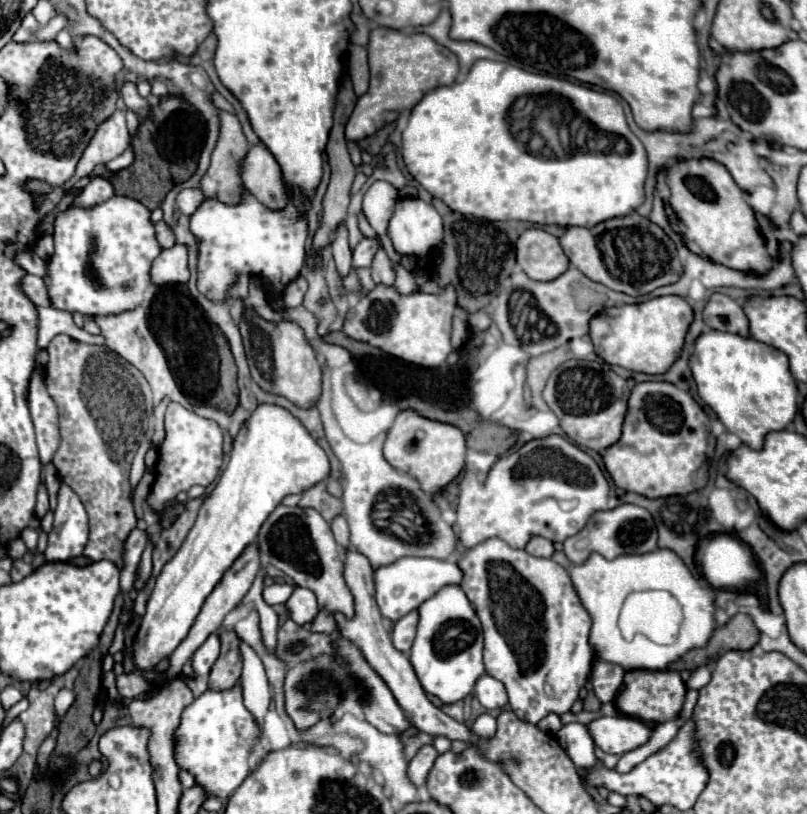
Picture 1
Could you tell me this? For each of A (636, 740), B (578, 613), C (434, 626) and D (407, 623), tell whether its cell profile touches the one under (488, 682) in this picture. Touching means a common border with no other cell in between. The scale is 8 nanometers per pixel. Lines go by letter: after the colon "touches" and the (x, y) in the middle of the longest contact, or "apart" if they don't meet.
A: apart
B: touches (502, 683)
C: touches (475, 683)
D: apart

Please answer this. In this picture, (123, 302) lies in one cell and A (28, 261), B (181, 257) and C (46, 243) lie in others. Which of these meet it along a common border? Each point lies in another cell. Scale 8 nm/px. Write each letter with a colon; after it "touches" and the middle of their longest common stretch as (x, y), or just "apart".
A: touches (47, 270)
B: touches (151, 267)
C: touches (53, 246)

